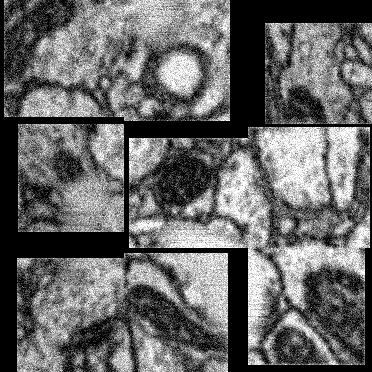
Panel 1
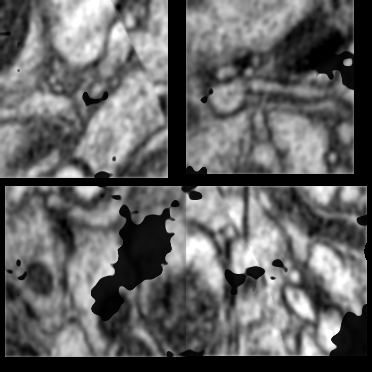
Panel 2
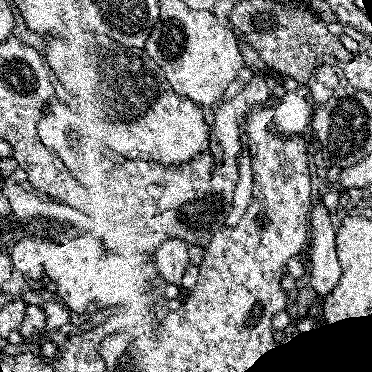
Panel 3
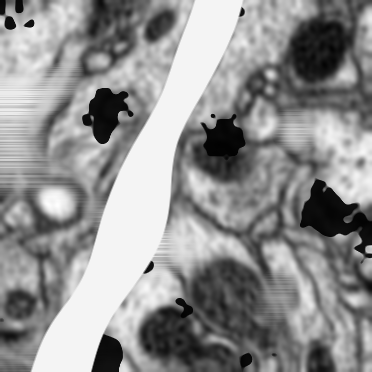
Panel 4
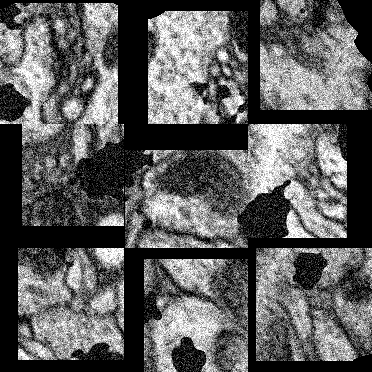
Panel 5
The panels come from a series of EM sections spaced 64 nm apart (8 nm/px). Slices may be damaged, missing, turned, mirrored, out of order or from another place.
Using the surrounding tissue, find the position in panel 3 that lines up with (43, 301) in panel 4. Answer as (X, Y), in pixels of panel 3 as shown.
(244, 32)

